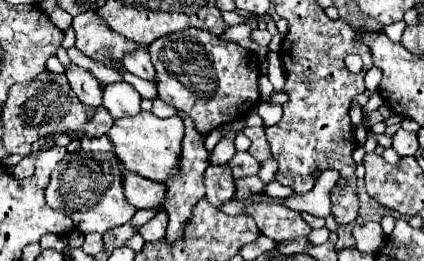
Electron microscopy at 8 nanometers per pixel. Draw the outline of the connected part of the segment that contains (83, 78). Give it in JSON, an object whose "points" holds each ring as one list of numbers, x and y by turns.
{"points":[[70,65,66,71,70,89,76,93,76,97,86,103,86,105,94,105,100,107,102,105,102,91,100,91,100,83,84,69,80,69,78,65]]}

